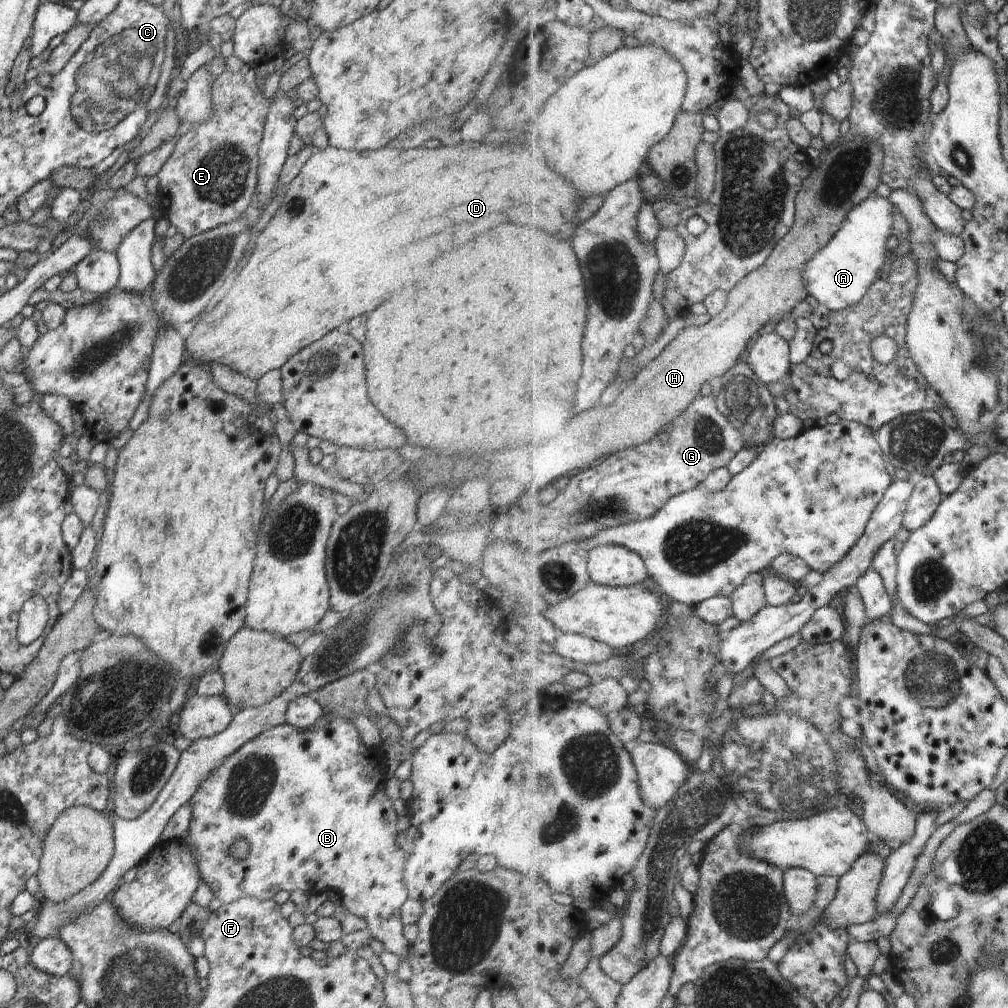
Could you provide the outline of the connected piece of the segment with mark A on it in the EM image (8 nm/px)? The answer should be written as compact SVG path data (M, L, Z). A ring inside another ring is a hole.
M873 195L849 214L845 226L805 269L803 278L809 294L830 312L844 311L861 303L870 288L880 279L886 262L886 244L894 229L894 204L888 198Z

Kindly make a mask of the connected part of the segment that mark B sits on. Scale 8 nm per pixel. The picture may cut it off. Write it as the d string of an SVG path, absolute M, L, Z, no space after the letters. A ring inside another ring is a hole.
M321 717L310 729L296 729L287 723L277 725L244 744L202 782L201 788L188 802L192 806L192 821L185 834L184 842L197 857L197 868L202 881L210 886L213 896L223 904L232 903L244 896L255 897L259 900L272 899L277 892L282 892L282 890L289 893L302 890L310 896L318 896L325 891L334 891L342 897L342 906L347 912L364 918L368 923L367 930L372 938L378 938L388 952L392 952L399 958L404 957L409 952L409 943L403 936L404 927L400 921L400 910L409 898L404 877L407 854L406 847L399 848L396 845L400 830L398 825L403 822L397 817L393 802L385 794L385 782L386 761L384 755L381 754L381 750L368 748L362 744L355 724L349 719L334 717L331 721L327 721ZM240 838L244 838L249 843L250 853L246 859L238 861L229 854L229 849Z

